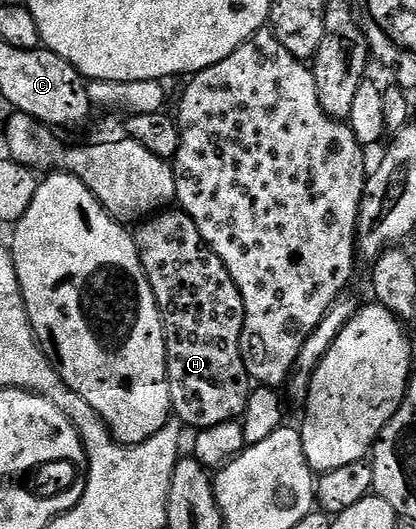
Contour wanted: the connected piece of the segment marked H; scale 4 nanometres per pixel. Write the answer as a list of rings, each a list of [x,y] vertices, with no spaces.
[[[162,210],[136,225],[139,262],[155,294],[165,335],[165,380],[169,384],[169,407],[178,425],[200,430],[219,422],[240,421],[249,401],[251,381],[241,357],[241,335],[245,311],[239,286],[227,274],[227,266],[203,242],[199,226],[186,212]]]

